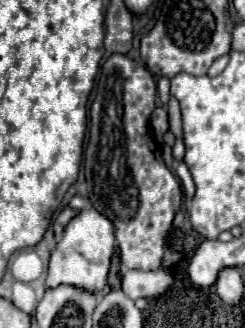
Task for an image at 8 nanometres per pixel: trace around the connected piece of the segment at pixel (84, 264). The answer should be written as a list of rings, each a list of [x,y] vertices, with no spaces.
[[[84,208],[64,230],[62,240],[56,244],[50,256],[50,270],[46,278],[46,288],[56,288],[58,284],[72,284],[74,288],[86,290],[98,296],[108,280],[110,258],[114,252],[114,228],[106,216],[100,216],[94,208]]]

